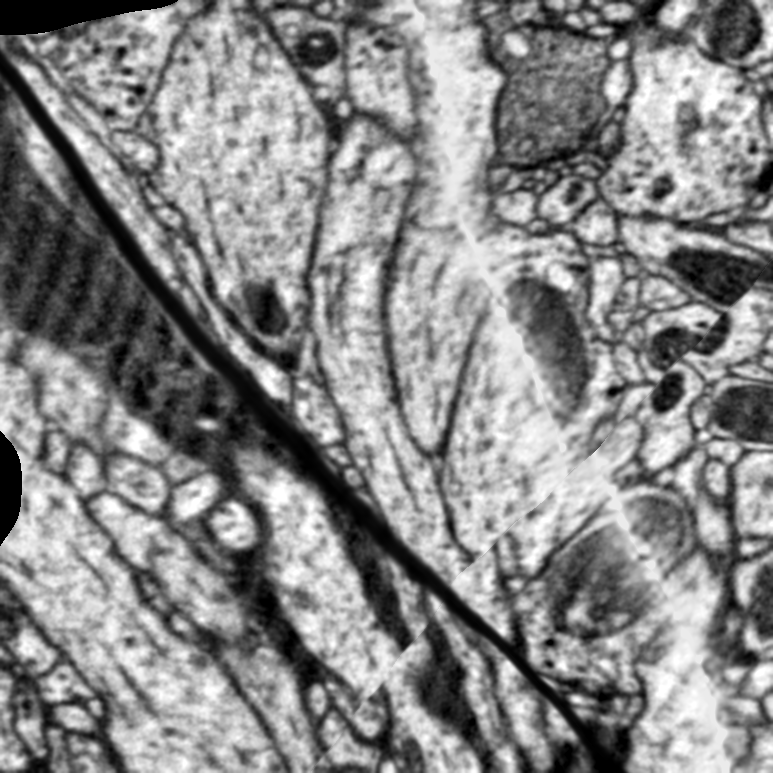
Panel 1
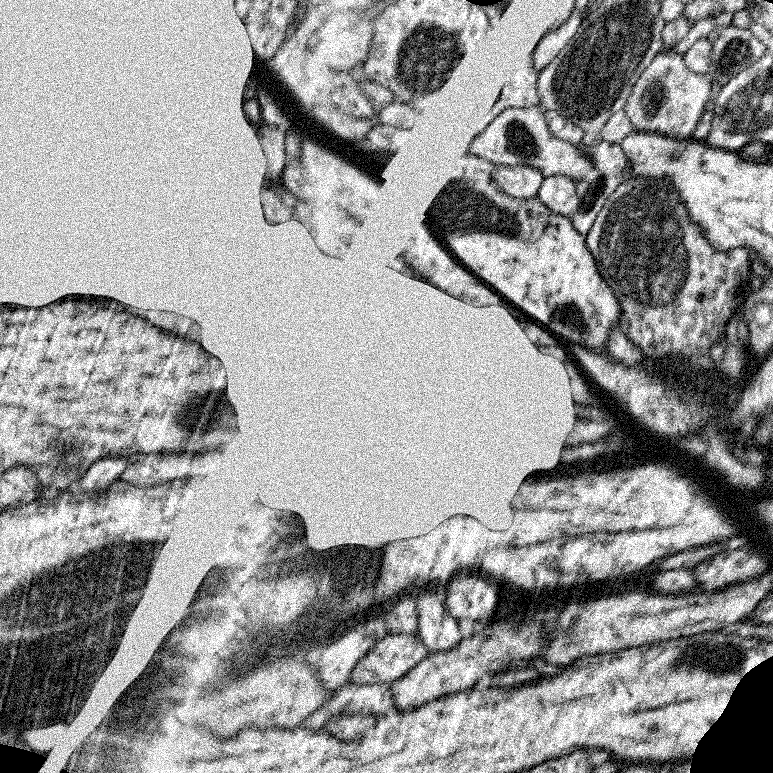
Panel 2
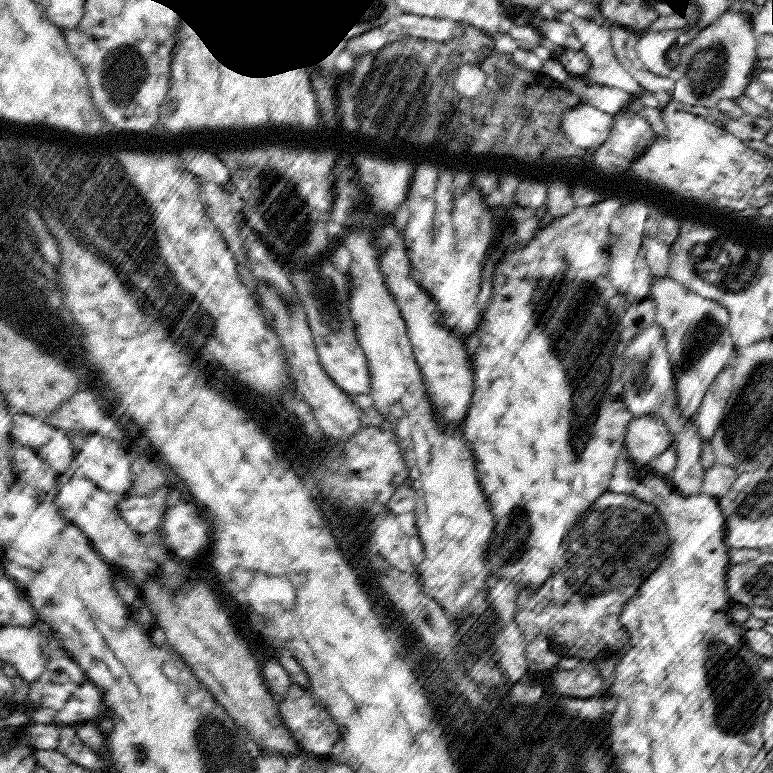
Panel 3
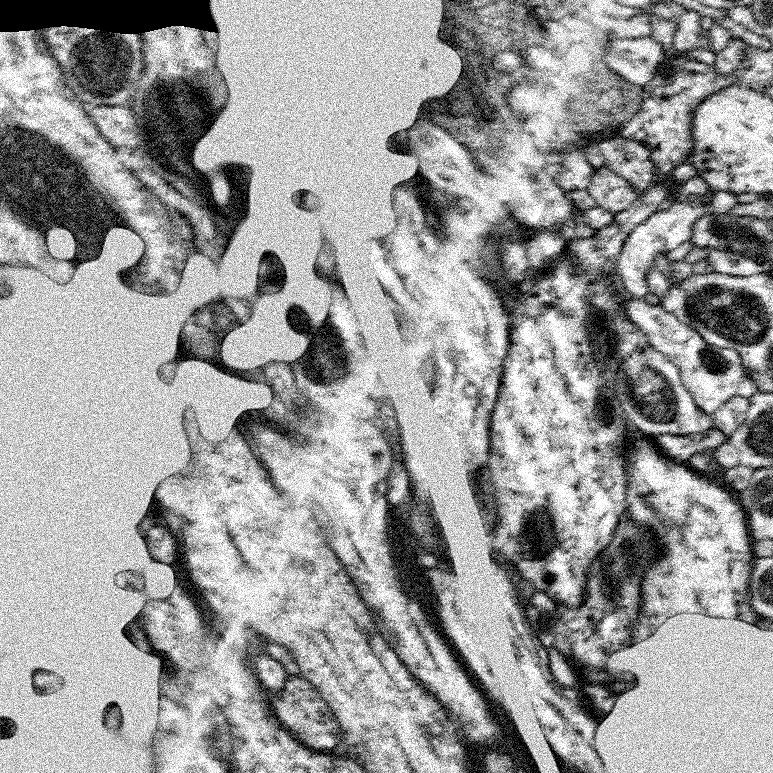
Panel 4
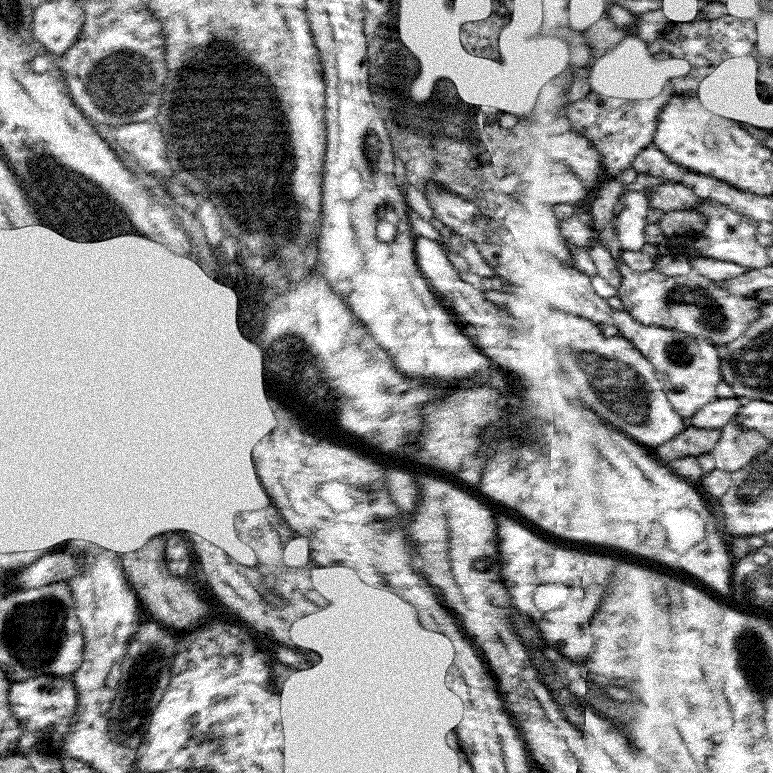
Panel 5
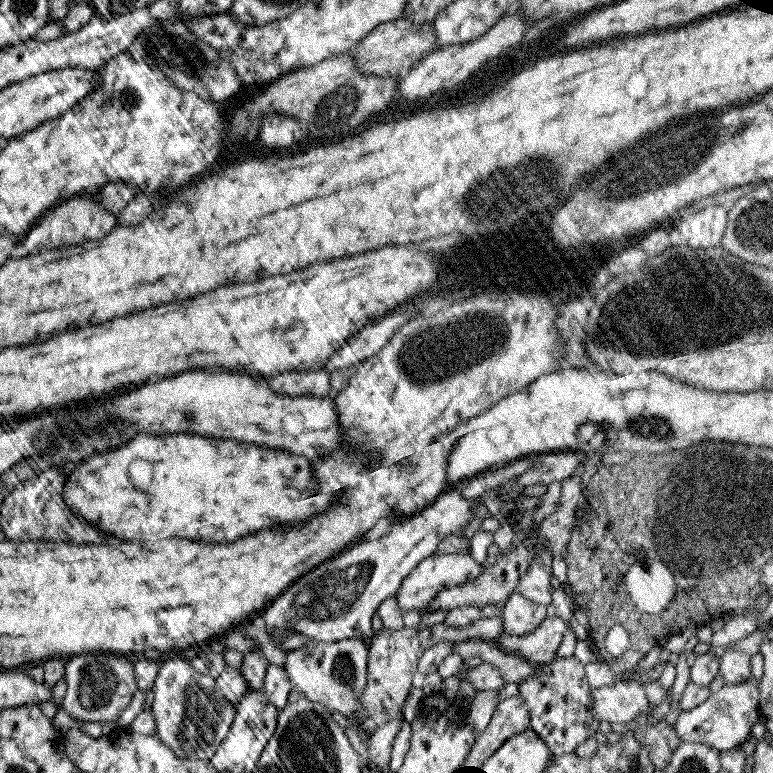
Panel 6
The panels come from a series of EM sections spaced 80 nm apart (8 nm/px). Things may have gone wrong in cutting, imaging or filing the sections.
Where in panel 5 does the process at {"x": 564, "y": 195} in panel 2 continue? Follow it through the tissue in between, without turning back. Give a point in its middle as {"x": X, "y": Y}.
{"x": 693, "y": 442}

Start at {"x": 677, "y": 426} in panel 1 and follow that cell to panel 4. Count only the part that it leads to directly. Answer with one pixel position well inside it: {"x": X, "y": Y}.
{"x": 710, "y": 373}

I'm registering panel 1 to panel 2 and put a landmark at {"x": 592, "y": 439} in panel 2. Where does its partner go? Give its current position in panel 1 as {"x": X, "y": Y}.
{"x": 400, "y": 583}

